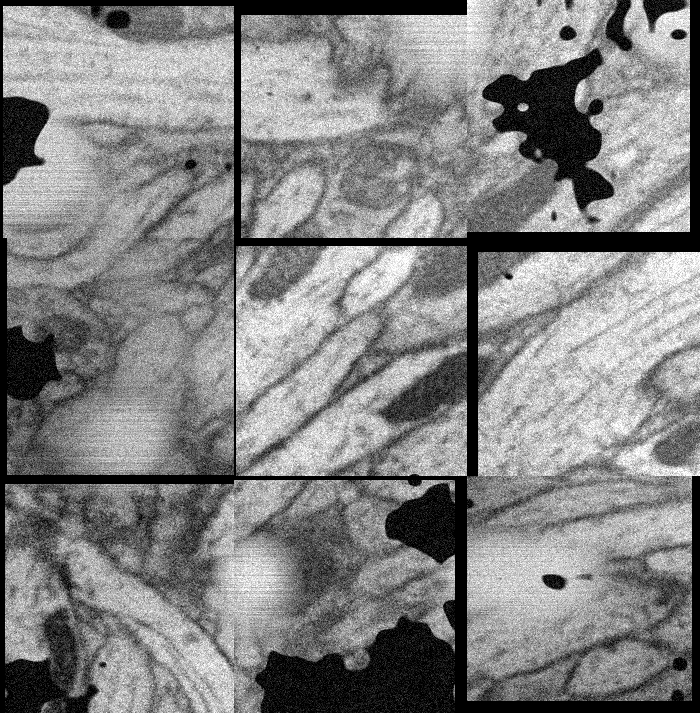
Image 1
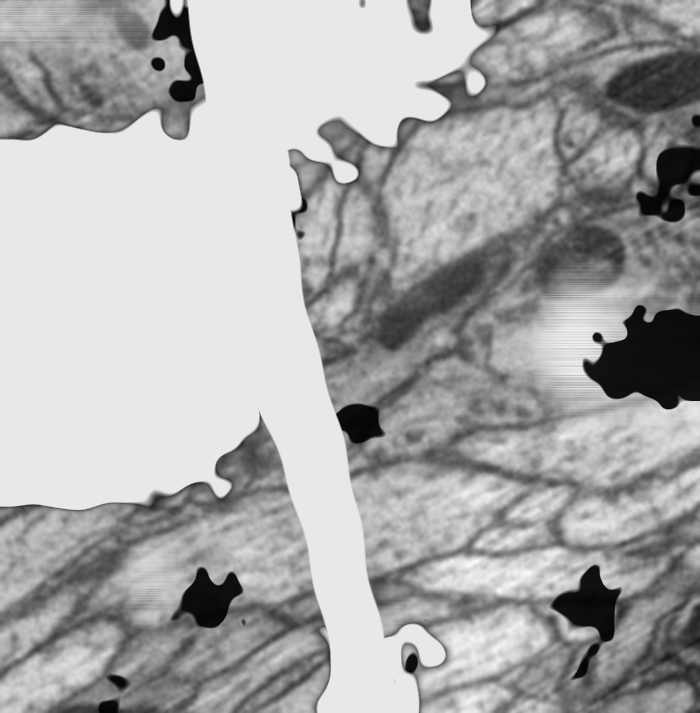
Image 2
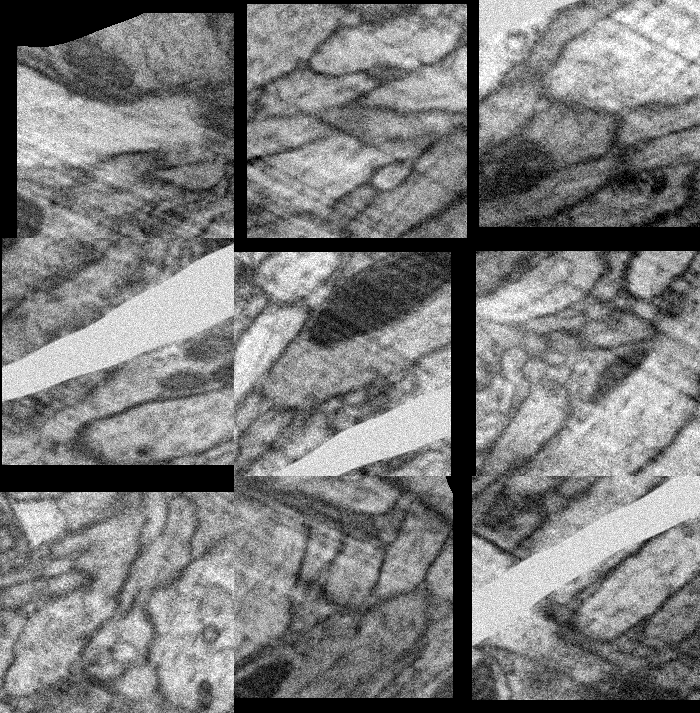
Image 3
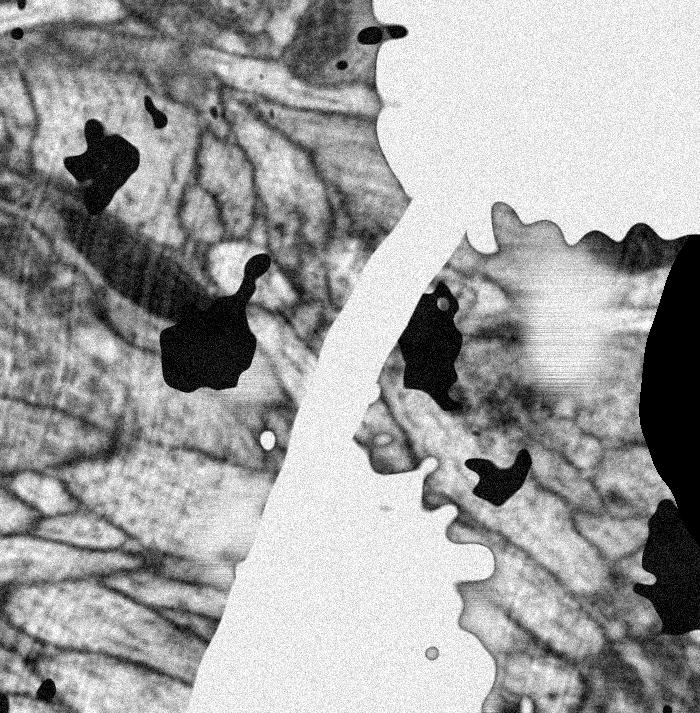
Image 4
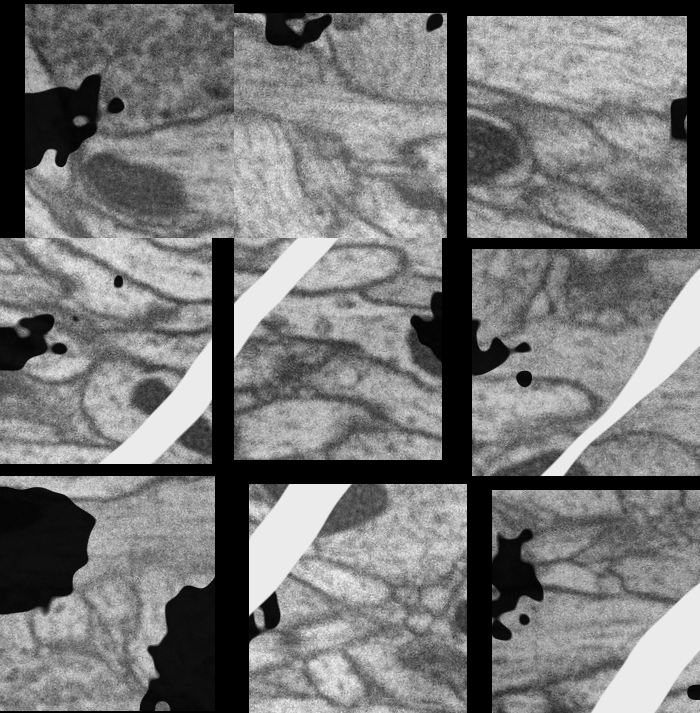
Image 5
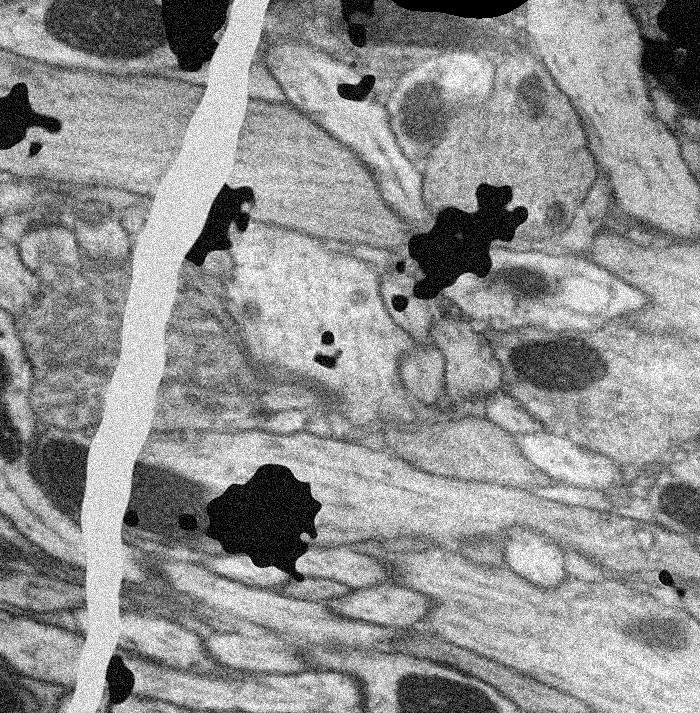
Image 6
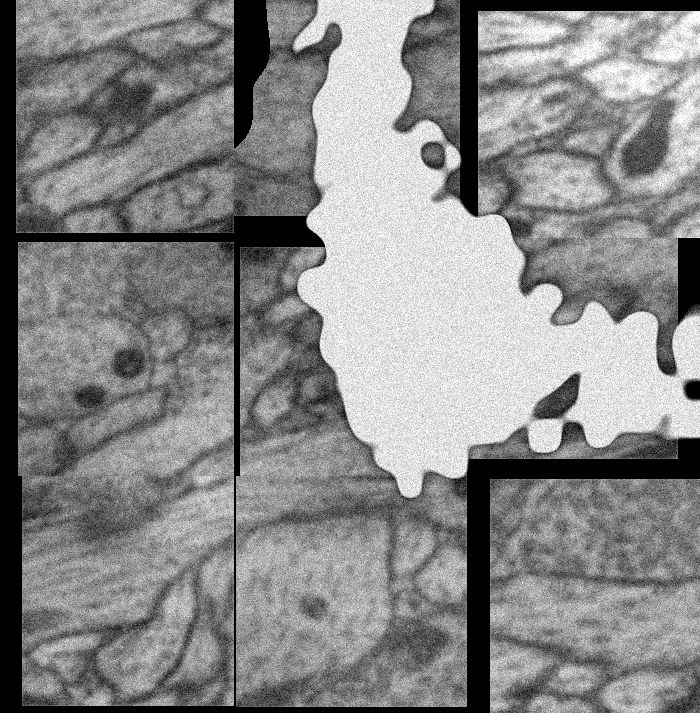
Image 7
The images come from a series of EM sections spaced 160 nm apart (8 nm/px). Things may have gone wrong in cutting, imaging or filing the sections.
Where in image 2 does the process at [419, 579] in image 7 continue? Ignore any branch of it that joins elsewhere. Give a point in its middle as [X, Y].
[606, 166]

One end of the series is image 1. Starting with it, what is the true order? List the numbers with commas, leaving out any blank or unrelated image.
1, 3, 4, 2, 7, 5, 6

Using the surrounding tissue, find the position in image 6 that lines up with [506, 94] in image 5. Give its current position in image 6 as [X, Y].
[478, 659]

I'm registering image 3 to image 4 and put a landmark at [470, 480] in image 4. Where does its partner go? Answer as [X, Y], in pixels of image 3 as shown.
[596, 473]

